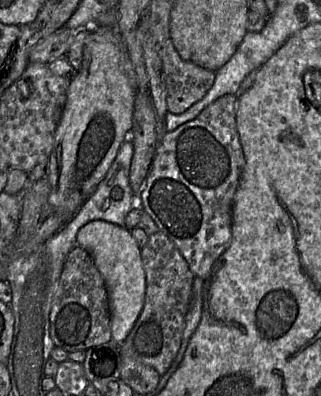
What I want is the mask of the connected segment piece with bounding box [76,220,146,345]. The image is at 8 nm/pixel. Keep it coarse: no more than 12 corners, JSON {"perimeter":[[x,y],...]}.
{"perimeter":[[94,220],[77,232],[104,279],[111,341],[144,305],[141,249],[126,227]]}

